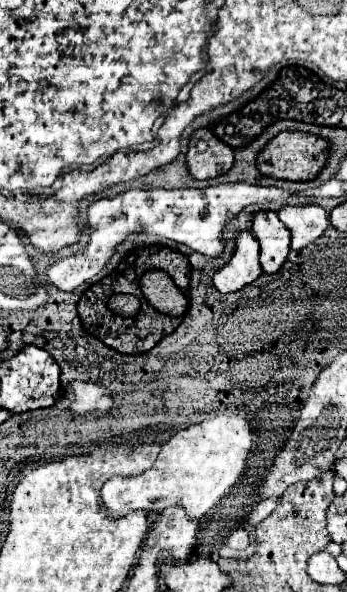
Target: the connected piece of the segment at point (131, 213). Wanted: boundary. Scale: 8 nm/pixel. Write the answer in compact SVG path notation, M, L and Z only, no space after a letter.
M237 182L237 184L219 184L219 186L209 186L203 190L195 190L195 188L185 188L185 190L127 190L111 200L97 200L89 206L89 236L91 242L87 244L85 252L81 256L69 256L63 260L57 260L55 264L49 266L47 270L47 278L53 286L61 288L61 290L75 290L77 286L81 286L83 282L87 282L89 278L93 278L95 274L99 274L109 260L113 258L115 250L119 248L121 242L127 240L129 234L135 232L147 232L151 230L153 234L173 240L173 242L181 242L185 246L189 246L195 252L201 252L205 256L211 258L219 258L223 254L225 242L223 242L223 230L227 226L229 220L233 220L245 206L249 204L257 204L257 202L275 202L275 188L265 188L265 186L253 186L253 184L245 184L245 182Z

